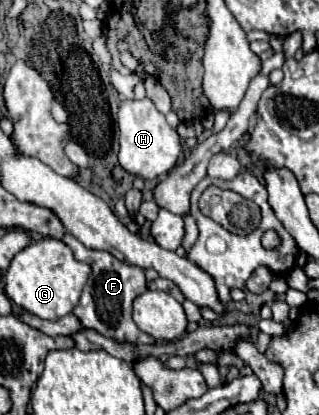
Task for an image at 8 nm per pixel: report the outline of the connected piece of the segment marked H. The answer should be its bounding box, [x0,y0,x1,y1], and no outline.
[119,99,181,181]

